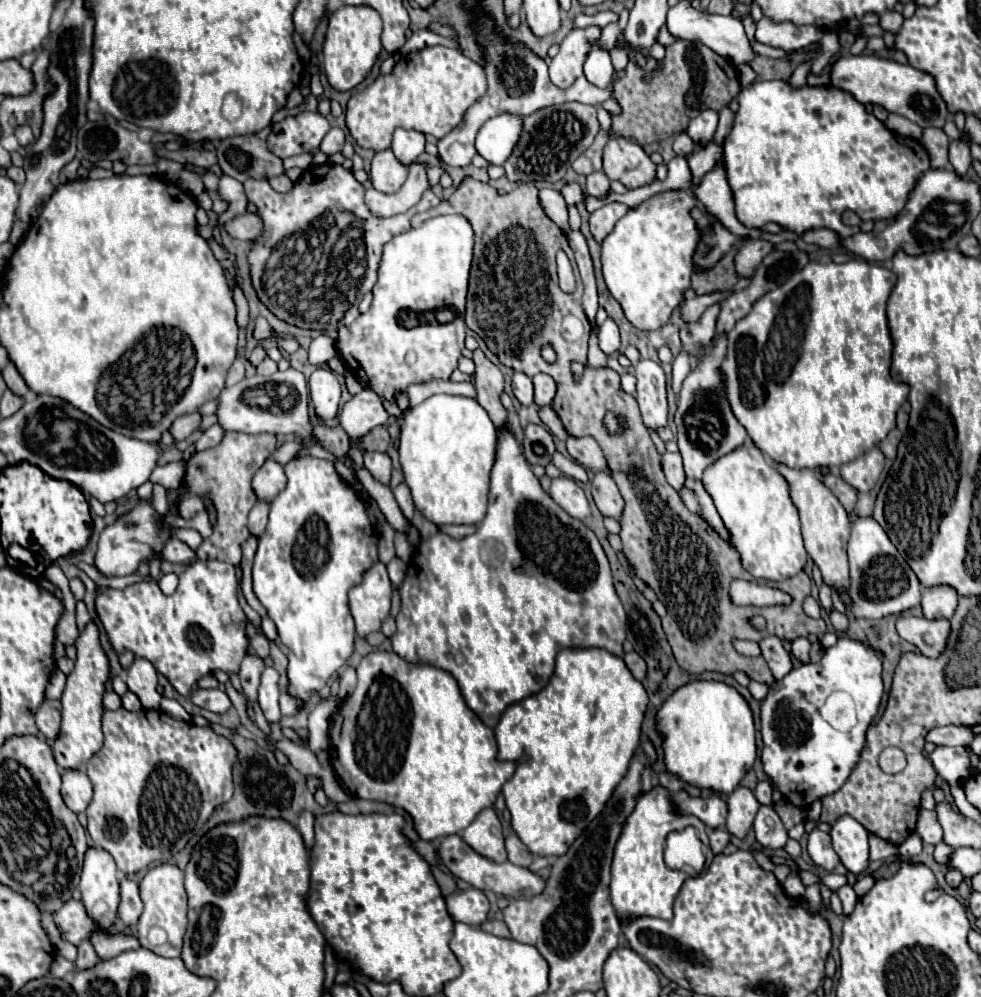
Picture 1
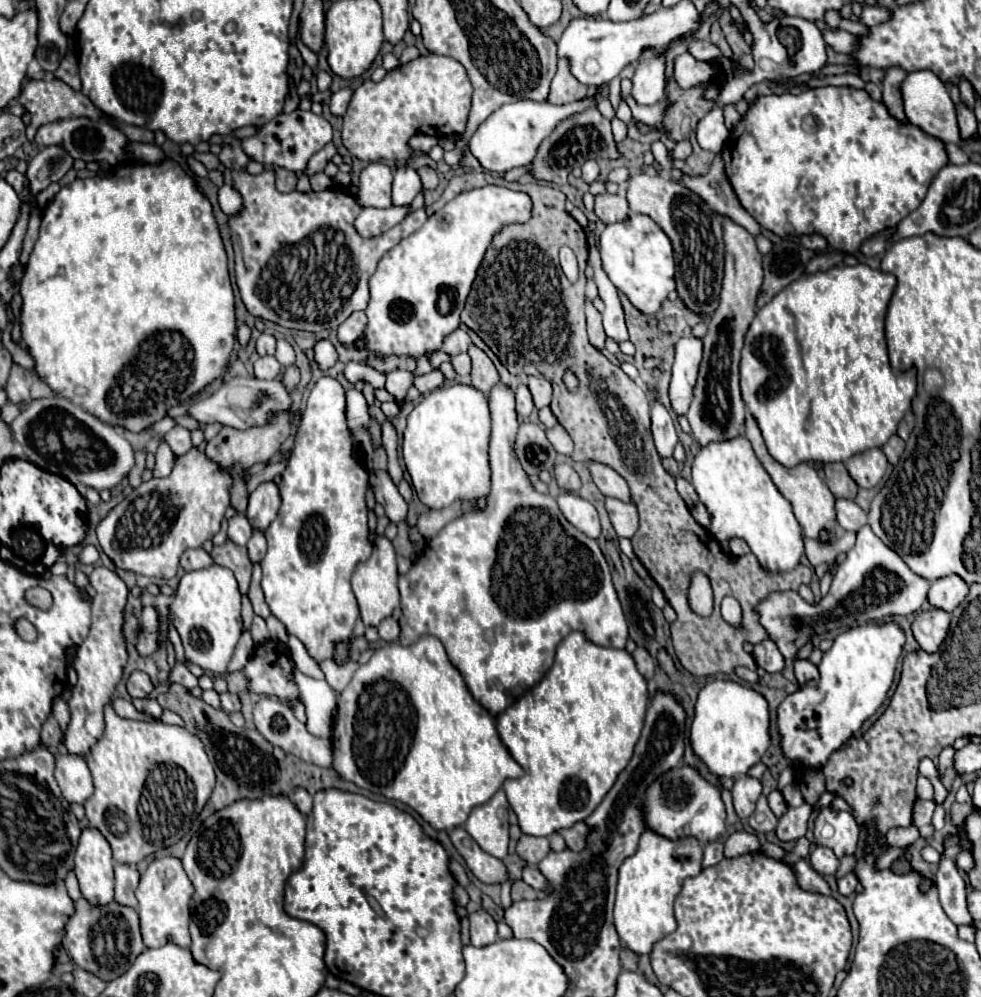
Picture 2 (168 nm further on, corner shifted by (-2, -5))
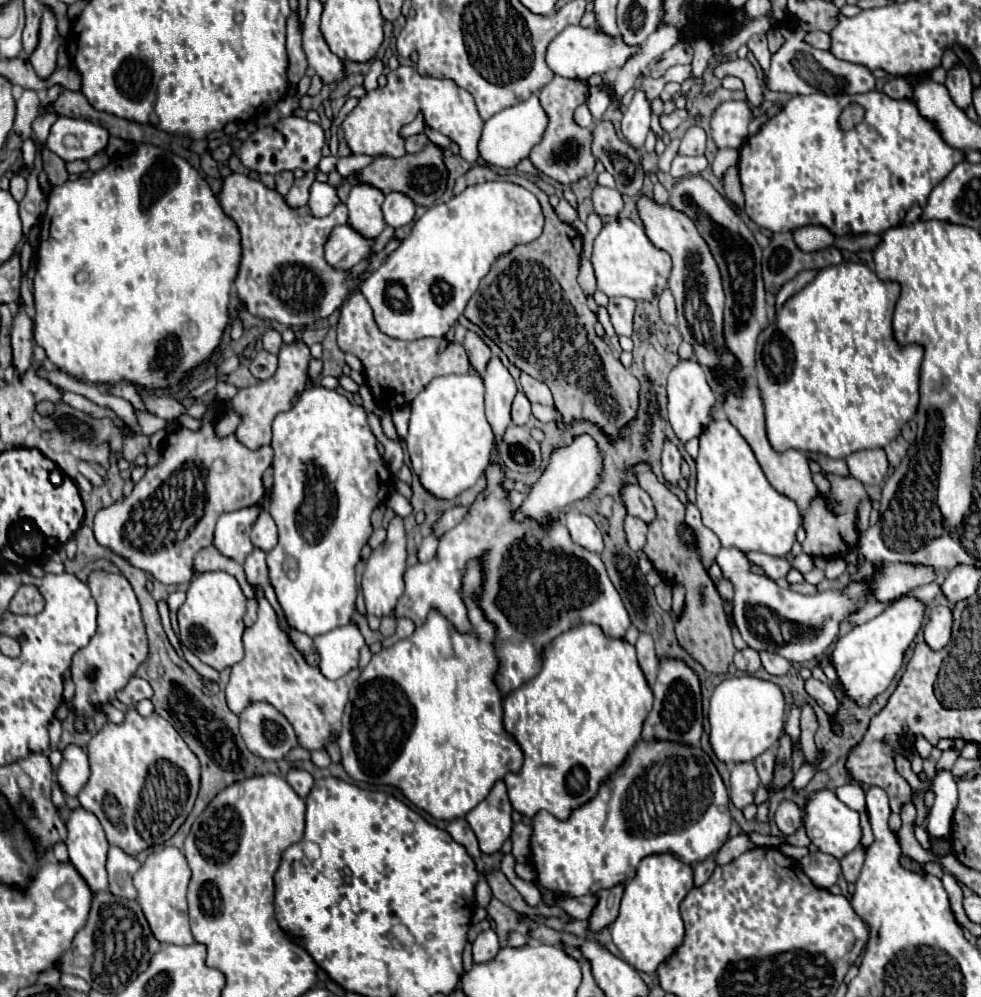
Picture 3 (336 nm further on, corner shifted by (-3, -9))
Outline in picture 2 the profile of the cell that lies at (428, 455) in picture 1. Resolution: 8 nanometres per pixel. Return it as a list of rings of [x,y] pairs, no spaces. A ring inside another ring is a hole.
[[[451,383],[437,387],[409,413],[403,435],[403,459],[413,489],[429,509],[443,509],[457,499],[477,499],[477,505],[483,505],[489,489],[489,433],[487,395],[473,385]]]

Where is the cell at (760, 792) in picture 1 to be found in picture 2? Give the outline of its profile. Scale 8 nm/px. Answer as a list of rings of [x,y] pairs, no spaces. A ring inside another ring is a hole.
[[[771,791],[769,795],[767,795],[767,799],[769,799],[769,807],[771,807],[771,811],[775,813],[775,817],[779,819],[781,815],[785,815],[787,813],[787,803],[785,803],[785,799],[783,799],[783,795],[781,795],[781,791]]]

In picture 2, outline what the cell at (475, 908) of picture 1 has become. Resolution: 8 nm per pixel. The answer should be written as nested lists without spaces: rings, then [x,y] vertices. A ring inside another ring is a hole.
[[[477,911],[469,915],[471,921],[471,945],[475,947],[485,947],[491,945],[499,939],[497,935],[497,923],[487,911]]]

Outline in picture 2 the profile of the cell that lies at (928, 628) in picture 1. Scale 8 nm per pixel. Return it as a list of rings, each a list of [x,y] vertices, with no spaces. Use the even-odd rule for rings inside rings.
[[[943,609],[921,611],[913,621],[913,635],[923,651],[935,653],[949,633],[951,615]]]

